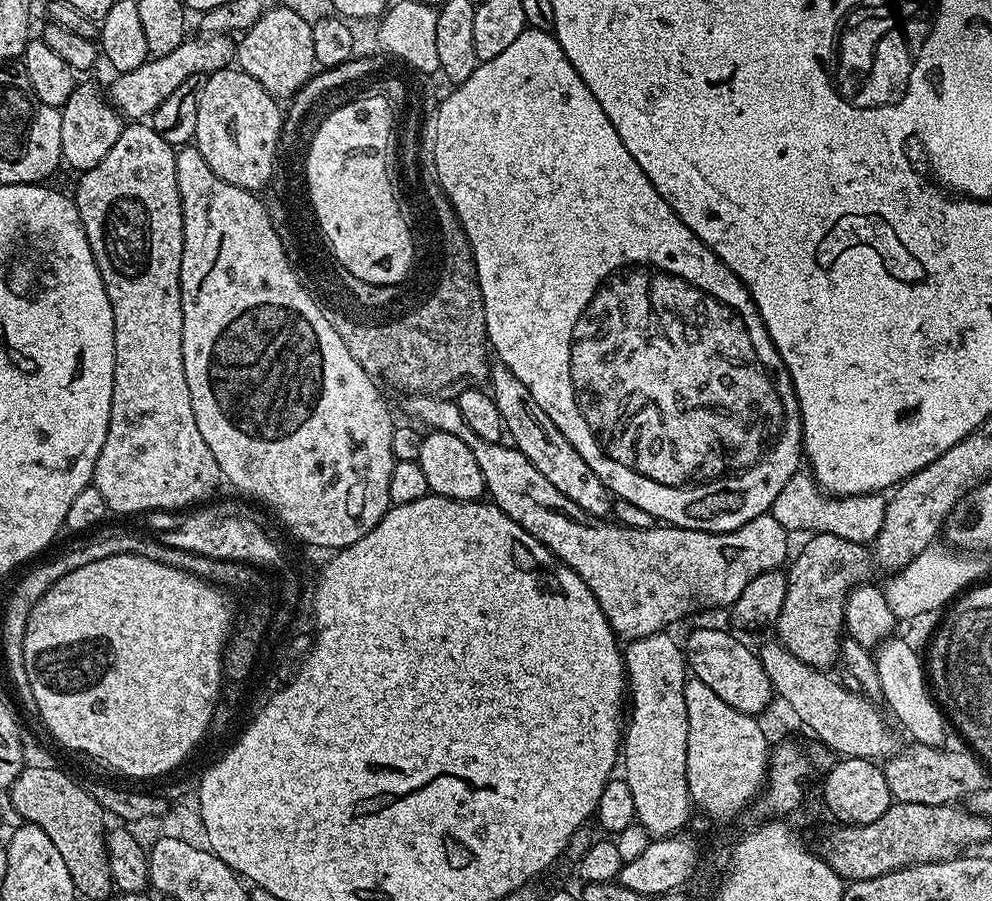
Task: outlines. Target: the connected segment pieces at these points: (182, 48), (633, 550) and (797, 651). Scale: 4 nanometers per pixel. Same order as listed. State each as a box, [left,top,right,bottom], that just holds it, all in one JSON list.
[[106,34,237,121],[404,394,790,641],[774,532,872,670]]

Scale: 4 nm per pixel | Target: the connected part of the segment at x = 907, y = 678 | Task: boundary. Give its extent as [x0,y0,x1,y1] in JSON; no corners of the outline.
[874,639,946,748]

